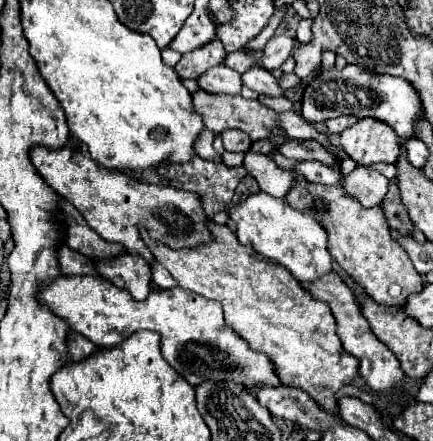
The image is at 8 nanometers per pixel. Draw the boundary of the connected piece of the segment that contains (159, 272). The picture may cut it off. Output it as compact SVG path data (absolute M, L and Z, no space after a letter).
M156 260L150 262L150 268L152 268L152 284L156 284L158 288L164 288L164 290L176 286L176 282L172 280L172 276L168 276L166 268L160 266L160 264L156 264Z

